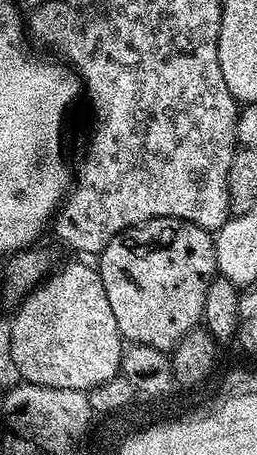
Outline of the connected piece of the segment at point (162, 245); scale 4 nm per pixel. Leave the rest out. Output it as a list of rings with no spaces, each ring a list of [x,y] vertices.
[[[154,218],[141,224],[135,224],[133,228],[122,230],[114,238],[110,238],[108,245],[98,253],[98,260],[100,260],[98,271],[102,278],[102,286],[106,286],[106,298],[110,298],[110,310],[114,310],[114,322],[118,322],[120,335],[124,337],[128,344],[145,344],[146,346],[171,350],[175,348],[176,343],[186,333],[192,331],[193,328],[201,323],[208,283],[212,281],[213,276],[217,275],[218,272],[216,267],[216,241],[209,229],[197,224],[191,224],[185,220],[179,220],[178,218]]]

